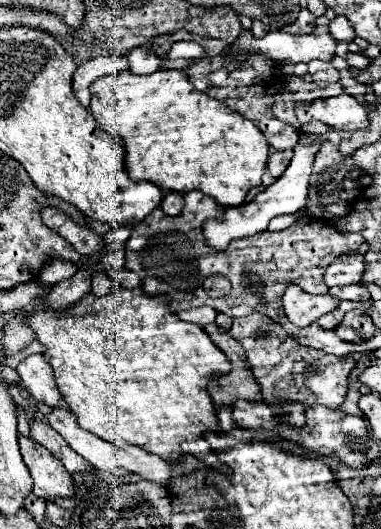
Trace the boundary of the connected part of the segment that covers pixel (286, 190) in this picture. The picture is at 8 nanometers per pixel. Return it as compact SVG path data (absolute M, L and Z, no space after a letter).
M307 135L307 137L309 137L311 143L309 145L299 143L293 149L293 159L291 159L289 167L285 169L285 173L273 185L269 185L263 193L259 193L251 203L245 203L245 205L239 205L239 207L229 207L229 209L225 209L223 217L207 219L203 223L205 241L213 251L225 251L227 245L233 239L241 239L241 237L247 237L247 235L257 235L257 233L267 229L267 223L273 217L291 215L291 213L305 207L305 203L307 203L307 187L309 187L309 177L311 177L311 167L313 167L313 157L315 157L315 151L319 151L321 143L327 139L325 135Z

